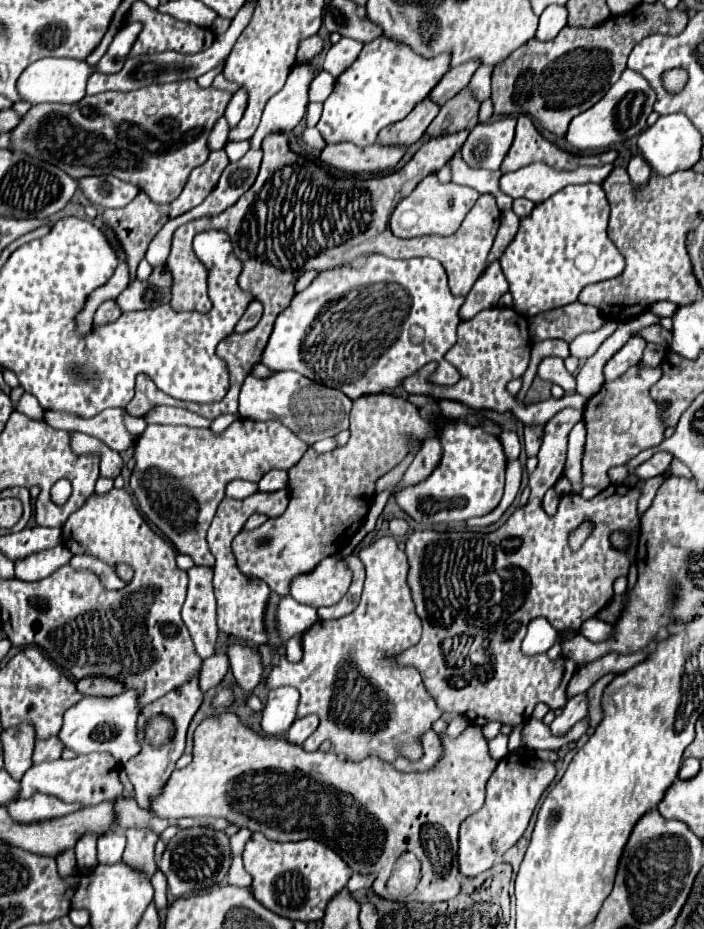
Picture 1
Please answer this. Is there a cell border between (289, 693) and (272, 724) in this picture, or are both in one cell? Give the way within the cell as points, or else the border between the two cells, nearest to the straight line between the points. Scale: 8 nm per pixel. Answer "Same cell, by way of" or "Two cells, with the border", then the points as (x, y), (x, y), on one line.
Same cell, by way of (280, 716)

